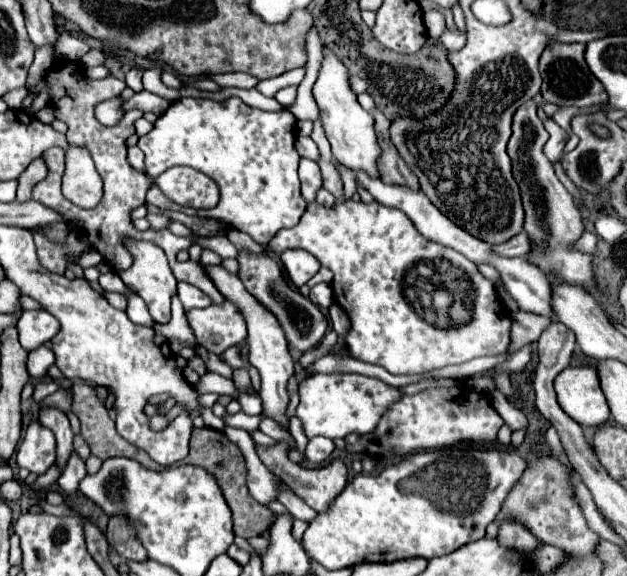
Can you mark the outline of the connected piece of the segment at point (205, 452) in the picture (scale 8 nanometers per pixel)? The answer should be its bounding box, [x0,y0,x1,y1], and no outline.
[181,428,275,538]

